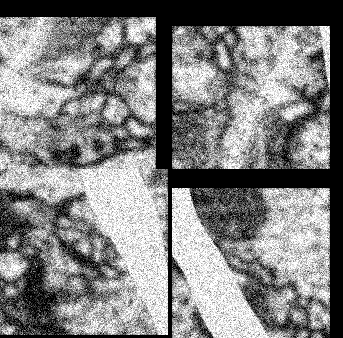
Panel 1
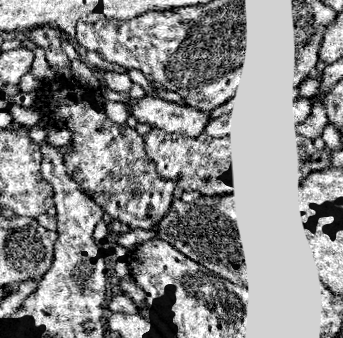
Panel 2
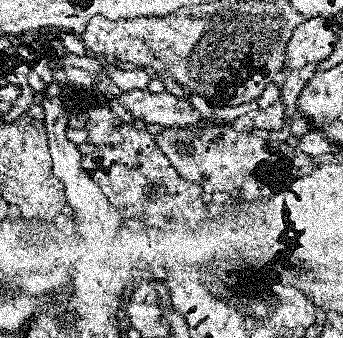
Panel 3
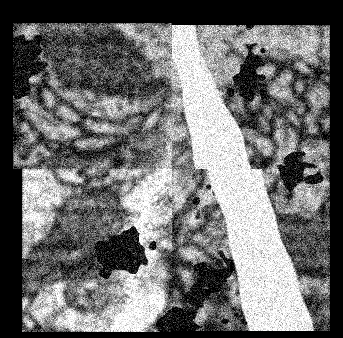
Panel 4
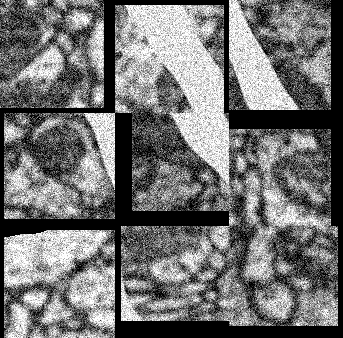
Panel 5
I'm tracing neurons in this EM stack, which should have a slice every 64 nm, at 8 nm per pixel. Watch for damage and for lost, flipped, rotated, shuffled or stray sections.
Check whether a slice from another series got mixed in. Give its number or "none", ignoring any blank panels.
none

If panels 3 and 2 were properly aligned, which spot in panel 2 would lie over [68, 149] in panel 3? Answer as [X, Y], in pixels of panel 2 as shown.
[58, 150]

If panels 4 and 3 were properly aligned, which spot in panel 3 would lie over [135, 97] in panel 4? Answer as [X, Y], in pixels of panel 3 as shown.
[207, 83]

